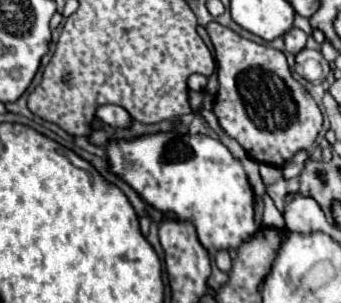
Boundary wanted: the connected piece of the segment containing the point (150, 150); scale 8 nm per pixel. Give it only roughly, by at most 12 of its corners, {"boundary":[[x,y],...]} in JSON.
{"boundary":[[170,131],[106,147],[150,207],[210,255],[260,229],[220,139]]}

